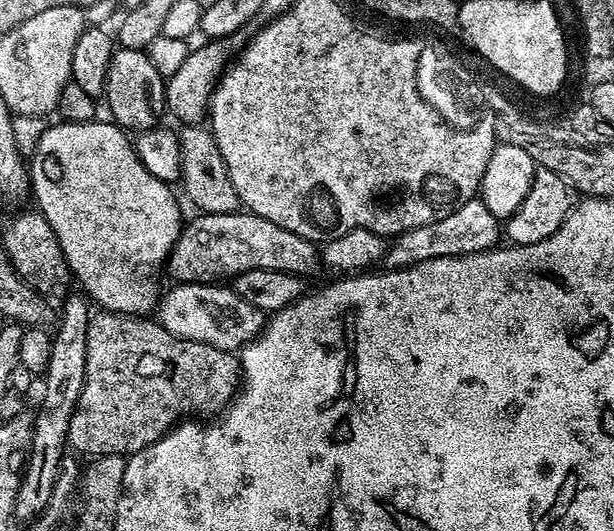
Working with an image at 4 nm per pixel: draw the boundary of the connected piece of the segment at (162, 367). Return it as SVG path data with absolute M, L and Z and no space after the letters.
M105 309L93 312L86 334L85 383L69 422L69 446L77 454L86 454L86 457L124 457L146 450L171 430L166 419L162 419L162 415L166 415L166 399L174 399L174 379L166 379L166 375L174 375L174 371L190 371L190 367L194 367L194 363L190 363L190 355L198 355L198 351L206 351L206 344L174 336L153 318L150 320L150 317L124 315Z

